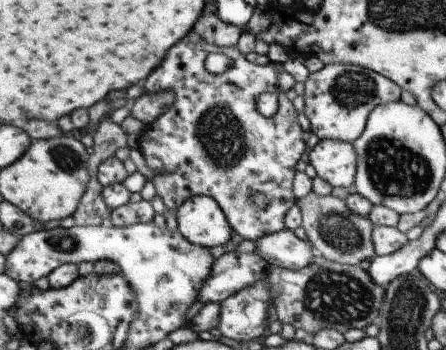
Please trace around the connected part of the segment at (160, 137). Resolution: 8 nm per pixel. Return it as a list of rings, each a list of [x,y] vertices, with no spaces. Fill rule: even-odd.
[[[183,39],[173,46],[173,54],[164,58],[160,67],[144,82],[144,92],[174,90],[176,94],[173,106],[142,131],[139,146],[148,168],[156,173],[151,182],[167,208],[177,211],[191,197],[209,195],[217,199],[233,230],[244,239],[256,241],[264,234],[276,233],[284,228],[284,217],[297,199],[291,194],[291,178],[305,144],[301,140],[301,128],[297,126],[293,106],[282,92],[278,92],[277,71],[273,63],[252,64],[235,47],[220,47],[205,40],[193,43]],[[215,53],[227,55],[233,60],[227,72],[213,74],[207,70],[207,57]],[[261,93],[277,95],[277,110],[273,116],[266,117],[259,112],[257,99]],[[255,194],[261,194],[261,208],[255,202]]]

